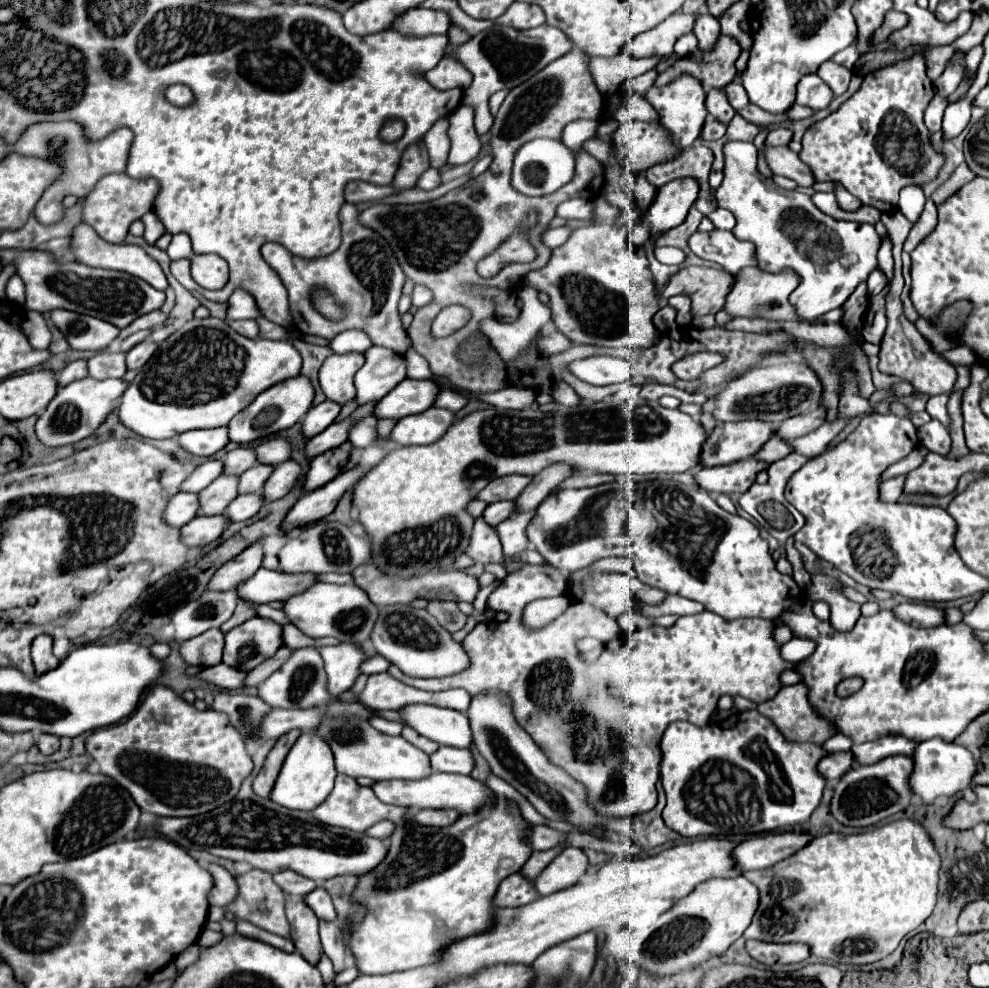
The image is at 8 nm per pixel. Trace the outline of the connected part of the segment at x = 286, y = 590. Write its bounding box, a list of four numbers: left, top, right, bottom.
[237,568,315,604]

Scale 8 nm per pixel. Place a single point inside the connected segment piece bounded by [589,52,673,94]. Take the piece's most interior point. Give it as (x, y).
(609, 73)

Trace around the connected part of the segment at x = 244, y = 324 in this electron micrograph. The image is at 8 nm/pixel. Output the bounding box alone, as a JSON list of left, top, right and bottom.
[229,320,259,338]

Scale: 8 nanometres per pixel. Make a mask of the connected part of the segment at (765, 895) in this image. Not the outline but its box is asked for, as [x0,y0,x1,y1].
[745,820,941,966]

